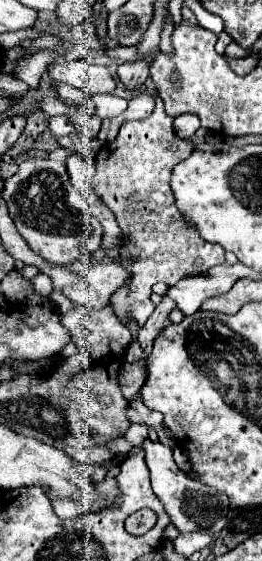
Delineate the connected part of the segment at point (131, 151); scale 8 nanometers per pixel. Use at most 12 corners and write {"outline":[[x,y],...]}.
{"outline":[[159,98],[101,148],[91,180],[133,274],[111,304],[143,326],[153,284],[225,262],[173,202],[191,156]]}

